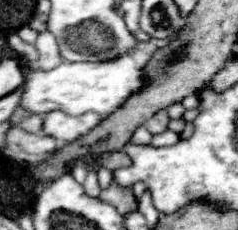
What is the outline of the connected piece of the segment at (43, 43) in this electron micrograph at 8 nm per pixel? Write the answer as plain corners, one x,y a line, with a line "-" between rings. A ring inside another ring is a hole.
43,31
43,33
37,37
35,49
39,51
37,65
39,65
41,69
53,69
53,67
57,67
59,63
63,63
61,55
59,55
59,49
57,49
57,41
55,41
55,37
53,37
49,31

